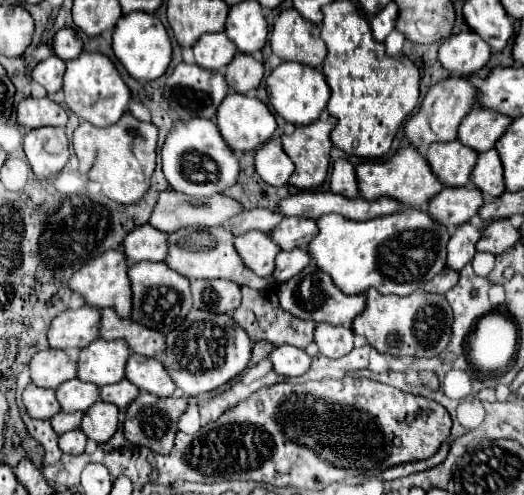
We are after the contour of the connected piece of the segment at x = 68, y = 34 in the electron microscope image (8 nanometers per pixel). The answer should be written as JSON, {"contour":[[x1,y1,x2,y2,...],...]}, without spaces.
{"contour":[[61,28,55,38,53,38,53,52,55,56,59,56,61,60,69,62,73,58,77,58,83,52,83,40,79,38,79,34,71,28]]}

